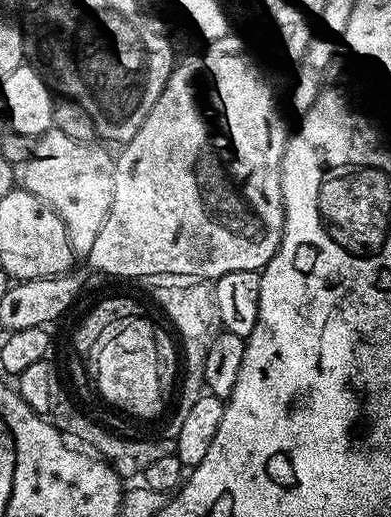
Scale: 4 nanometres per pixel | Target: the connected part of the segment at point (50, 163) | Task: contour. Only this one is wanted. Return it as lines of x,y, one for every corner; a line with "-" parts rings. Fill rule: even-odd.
52,128
39,135
35,155
22,167
21,186
61,216
72,255
86,256
109,216
109,204
113,204
115,158
95,142
72,140
65,132

